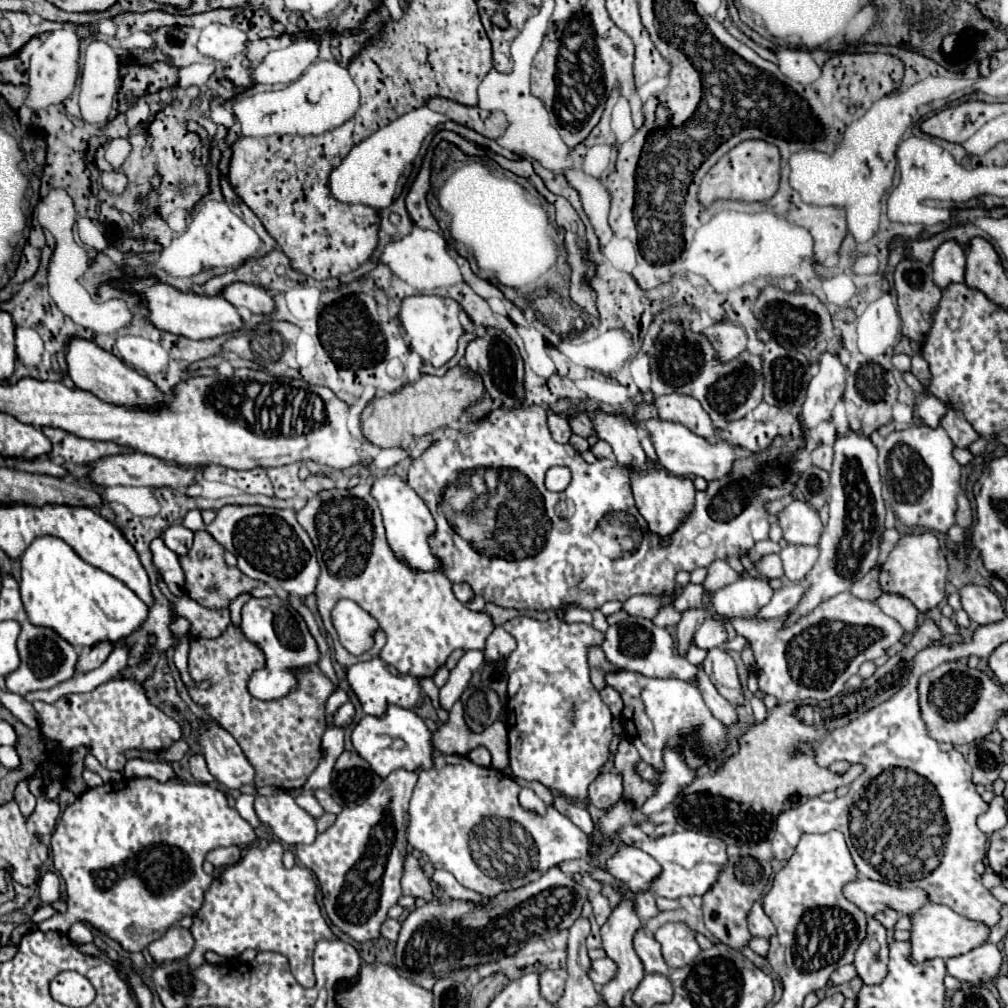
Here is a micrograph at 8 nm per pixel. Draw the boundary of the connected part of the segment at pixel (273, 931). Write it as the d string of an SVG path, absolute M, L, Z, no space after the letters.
M271 842L267 848L251 846L237 864L225 868L205 894L203 908L193 916L191 934L195 948L187 956L191 968L205 962L205 952L217 952L225 958L237 958L243 950L279 952L289 960L291 972L305 988L315 986L313 950L319 940L337 940L325 922L317 904L317 886L311 870L293 866L287 870L281 862L281 844Z

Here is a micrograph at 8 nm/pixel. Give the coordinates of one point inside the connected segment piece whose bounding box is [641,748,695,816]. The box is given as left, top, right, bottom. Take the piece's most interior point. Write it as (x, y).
(677, 774)

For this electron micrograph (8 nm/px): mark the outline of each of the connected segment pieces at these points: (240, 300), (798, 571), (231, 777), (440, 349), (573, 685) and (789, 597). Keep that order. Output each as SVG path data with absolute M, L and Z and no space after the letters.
M235 282L235 284L225 288L223 298L227 302L231 302L235 308L247 308L253 314L271 314L271 312L275 312L273 298L261 286Z
M789 544L781 550L783 570L791 582L803 580L807 576L807 572L811 572L811 568L815 566L817 558L819 558L819 550L815 546Z
M211 724L199 736L203 756L207 760L209 772L229 790L237 790L245 784L253 784L255 770L241 752L235 738L223 730L219 724Z
M419 294L403 300L399 318L411 340L411 348L423 358L423 362L429 362L435 368L439 368L455 356L457 340L463 334L463 328L459 324L459 312L461 312L461 306L451 298Z
M551 616L547 622L537 622L533 618L513 618L509 622L503 624L503 628L517 640L517 648L511 652L509 656L509 666L507 666L507 730L509 730L509 768L513 772L513 776L521 778L521 780L537 780L543 786L547 786L551 792L559 792L561 796L573 800L573 802L585 802L587 798L587 788L589 784L601 774L603 764L609 760L609 744L613 740L613 730L611 730L611 710L603 704L597 688L591 684L589 680L589 664L587 664L587 650L591 646L601 646L603 642L603 632L595 630L591 624L567 624L561 622L557 616Z
M805 582L781 588L779 592L773 594L771 602L765 608L761 608L761 612L757 616L759 618L775 618L775 616L787 614L791 608L795 608L795 604L799 604L799 600L803 598L803 592L807 592Z

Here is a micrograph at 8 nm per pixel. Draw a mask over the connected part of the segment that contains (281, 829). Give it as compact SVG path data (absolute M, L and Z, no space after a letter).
M283 790L275 796L257 796L255 812L271 834L289 846L313 844L317 830L315 820L295 804L295 798Z

